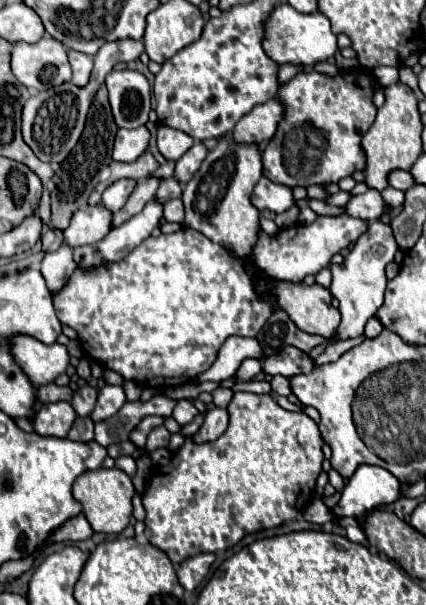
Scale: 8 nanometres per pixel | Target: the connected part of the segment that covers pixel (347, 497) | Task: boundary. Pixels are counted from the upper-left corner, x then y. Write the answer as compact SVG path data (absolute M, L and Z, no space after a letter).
M359 466L349 478L339 504L333 508L333 514L343 516L365 516L377 506L393 504L401 498L399 480L379 466Z

